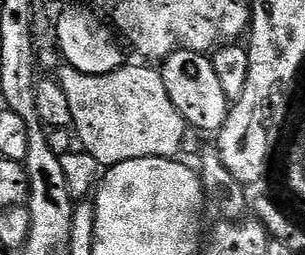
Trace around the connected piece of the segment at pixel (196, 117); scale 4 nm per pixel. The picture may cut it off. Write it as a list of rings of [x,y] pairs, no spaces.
[[[177,49],[161,62],[160,72],[164,79],[164,88],[168,90],[168,99],[172,99],[176,111],[180,111],[191,130],[202,135],[214,135],[224,127],[231,102],[227,100],[223,88],[220,87],[220,80],[217,79],[213,63],[207,54],[191,49]]]

